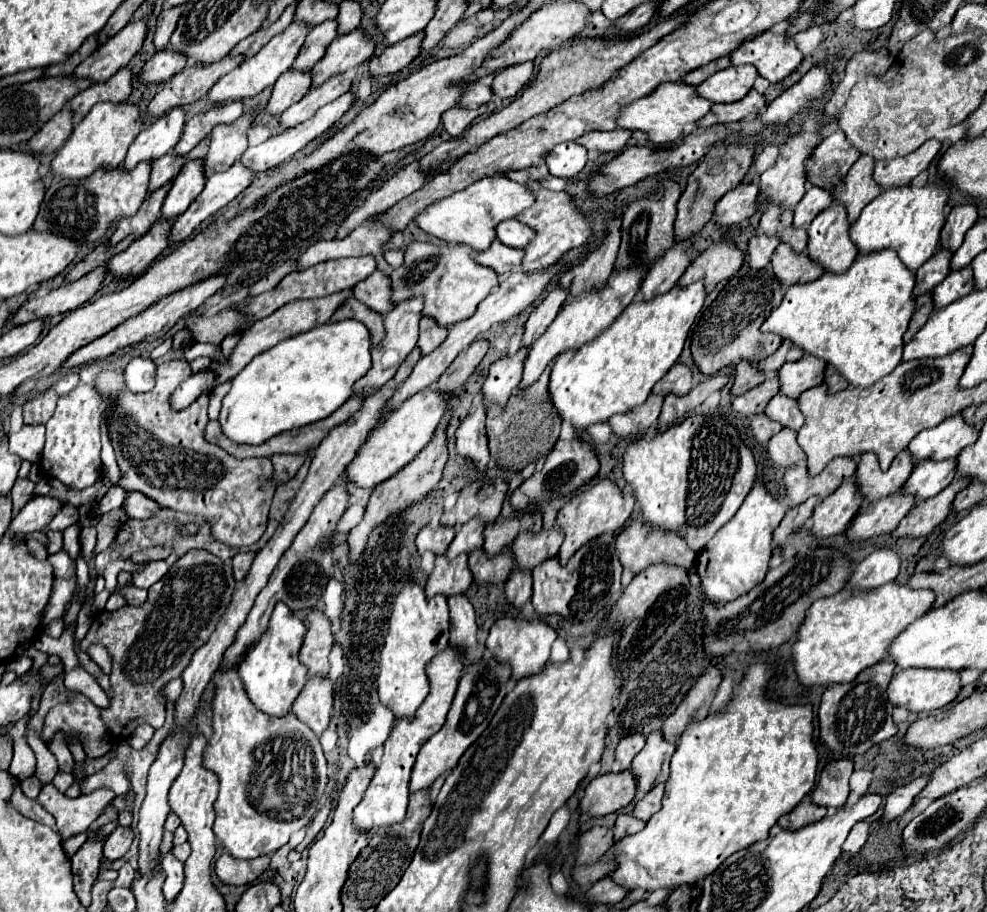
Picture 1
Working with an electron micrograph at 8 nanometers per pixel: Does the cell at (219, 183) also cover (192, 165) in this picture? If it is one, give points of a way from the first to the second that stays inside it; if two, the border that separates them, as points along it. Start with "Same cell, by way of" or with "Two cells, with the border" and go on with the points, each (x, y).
Two cells, with the border (177, 217), (183, 214), (191, 205), (191, 202), (203, 191), (206, 177)

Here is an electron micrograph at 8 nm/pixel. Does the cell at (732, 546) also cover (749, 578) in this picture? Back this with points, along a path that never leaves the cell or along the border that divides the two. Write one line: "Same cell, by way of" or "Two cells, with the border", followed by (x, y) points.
Same cell, by way of (738, 562)

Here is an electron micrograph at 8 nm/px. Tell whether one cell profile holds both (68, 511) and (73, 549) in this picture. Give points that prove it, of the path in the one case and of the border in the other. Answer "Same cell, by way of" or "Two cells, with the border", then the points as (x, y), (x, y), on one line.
Two cells, with the border (63, 533), (69, 526), (79, 523)

